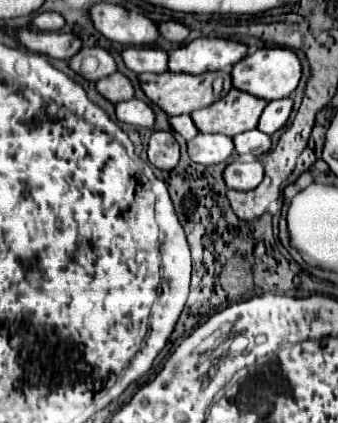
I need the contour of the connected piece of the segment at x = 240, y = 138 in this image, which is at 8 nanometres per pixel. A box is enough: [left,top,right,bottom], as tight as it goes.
[234,129,272,157]

